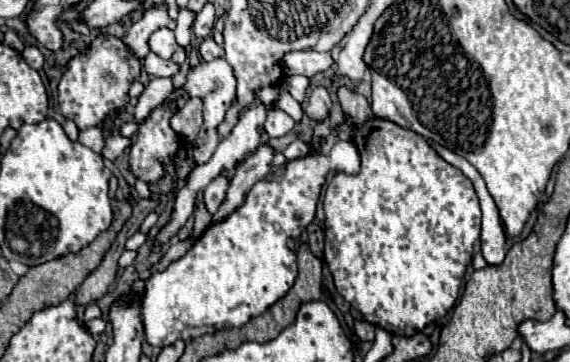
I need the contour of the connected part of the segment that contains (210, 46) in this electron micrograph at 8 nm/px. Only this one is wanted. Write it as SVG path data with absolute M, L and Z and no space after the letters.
M208 37L208 39L204 39L202 45L200 45L200 55L202 55L204 61L212 61L212 59L222 57L222 55L224 55L224 49L222 49L212 37Z

